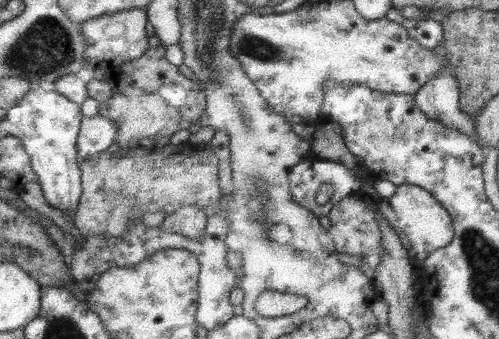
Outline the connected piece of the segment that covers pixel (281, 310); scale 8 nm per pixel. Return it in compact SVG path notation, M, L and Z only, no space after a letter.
M265 291L256 302L256 309L264 317L282 317L292 315L308 305L309 299L304 296L291 295L280 291Z

